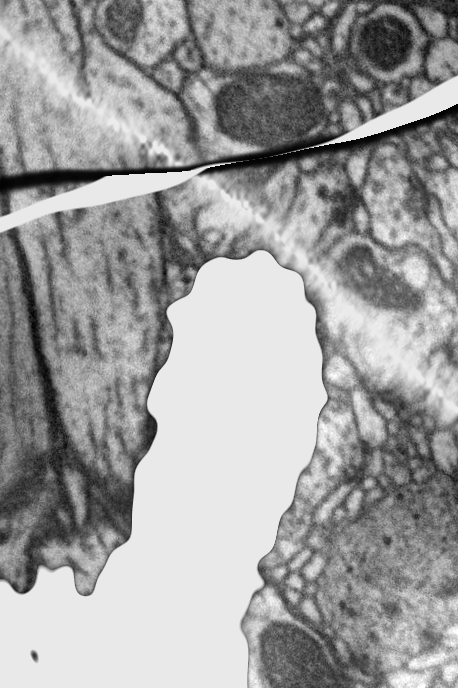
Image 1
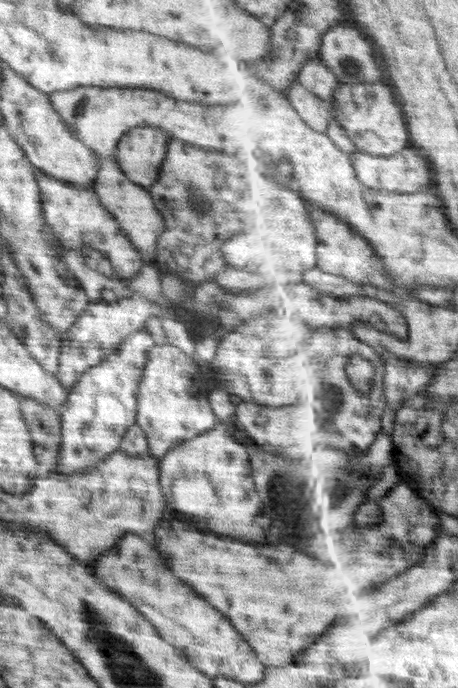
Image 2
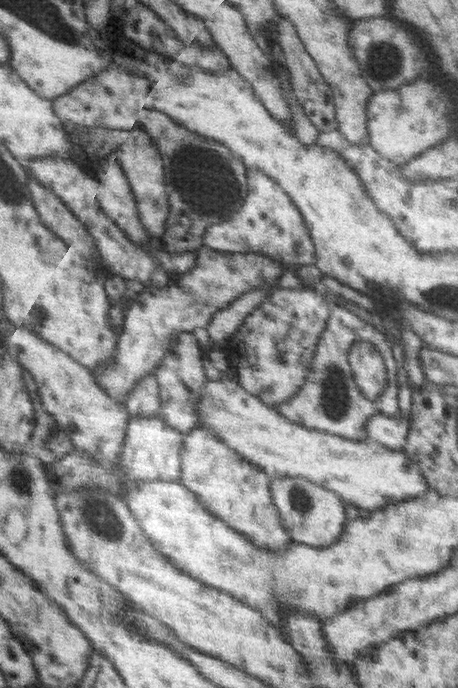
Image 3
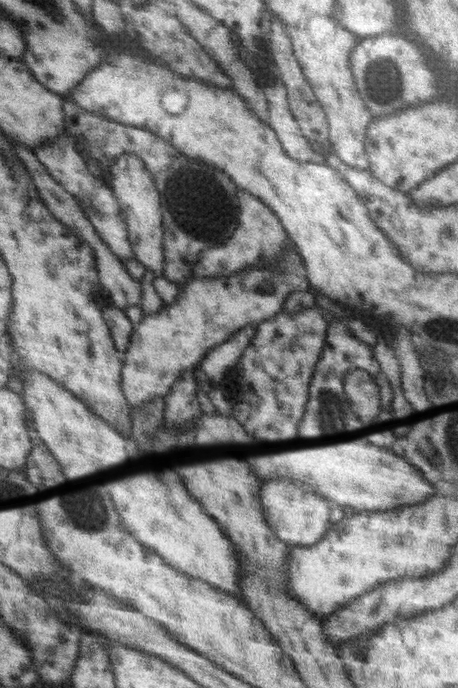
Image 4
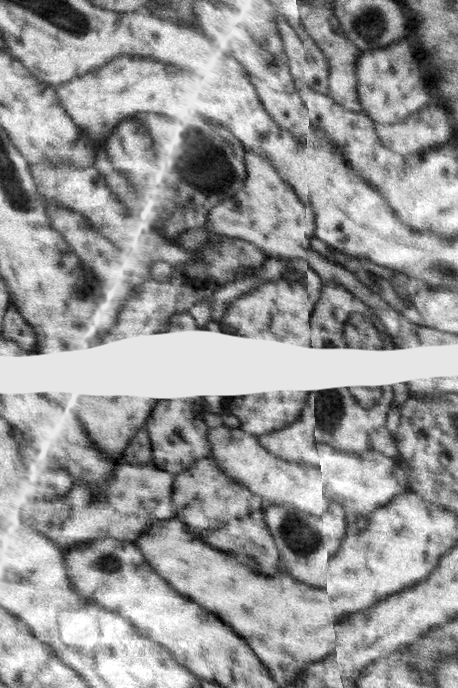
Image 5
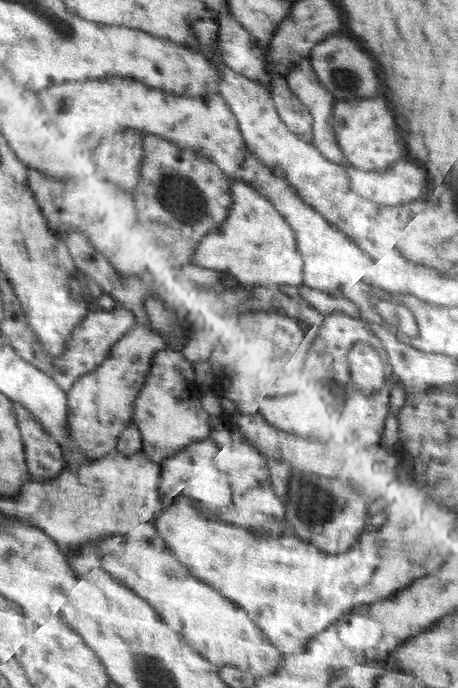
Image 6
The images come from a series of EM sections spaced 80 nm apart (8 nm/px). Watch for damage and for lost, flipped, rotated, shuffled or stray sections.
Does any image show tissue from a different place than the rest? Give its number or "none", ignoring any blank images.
1

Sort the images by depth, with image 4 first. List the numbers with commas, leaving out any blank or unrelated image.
4, 3, 5, 6, 2

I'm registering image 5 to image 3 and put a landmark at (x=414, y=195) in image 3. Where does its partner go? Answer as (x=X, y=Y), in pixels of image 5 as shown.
(x=408, y=161)

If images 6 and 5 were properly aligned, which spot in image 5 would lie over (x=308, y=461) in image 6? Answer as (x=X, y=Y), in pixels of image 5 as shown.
(x=298, y=491)

